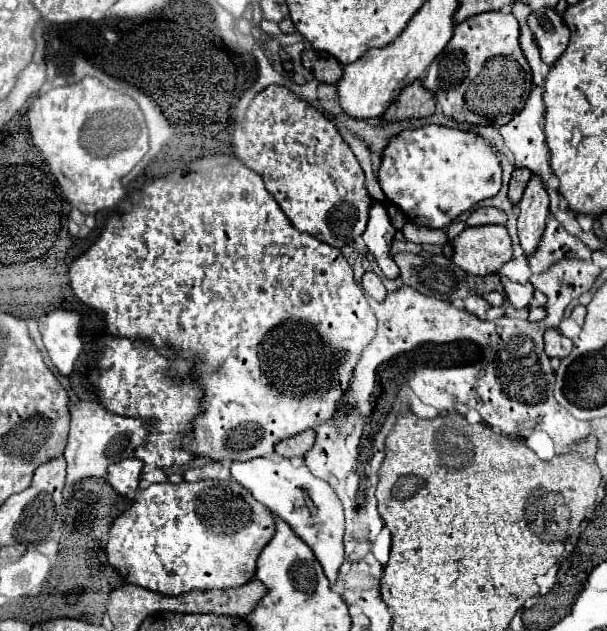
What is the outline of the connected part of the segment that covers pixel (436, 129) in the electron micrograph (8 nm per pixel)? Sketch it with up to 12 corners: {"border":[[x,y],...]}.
{"border":[[473,131],[393,135],[379,185],[419,227],[447,229],[501,189]]}

